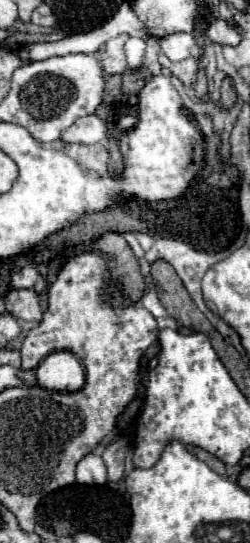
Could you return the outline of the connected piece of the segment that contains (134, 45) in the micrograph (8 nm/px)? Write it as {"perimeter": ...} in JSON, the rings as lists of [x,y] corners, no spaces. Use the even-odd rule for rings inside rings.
{"perimeter":[[[128,38],[126,46],[126,60],[128,60],[128,68],[132,72],[140,72],[144,70],[144,52],[146,52],[146,42],[142,38]]]}

